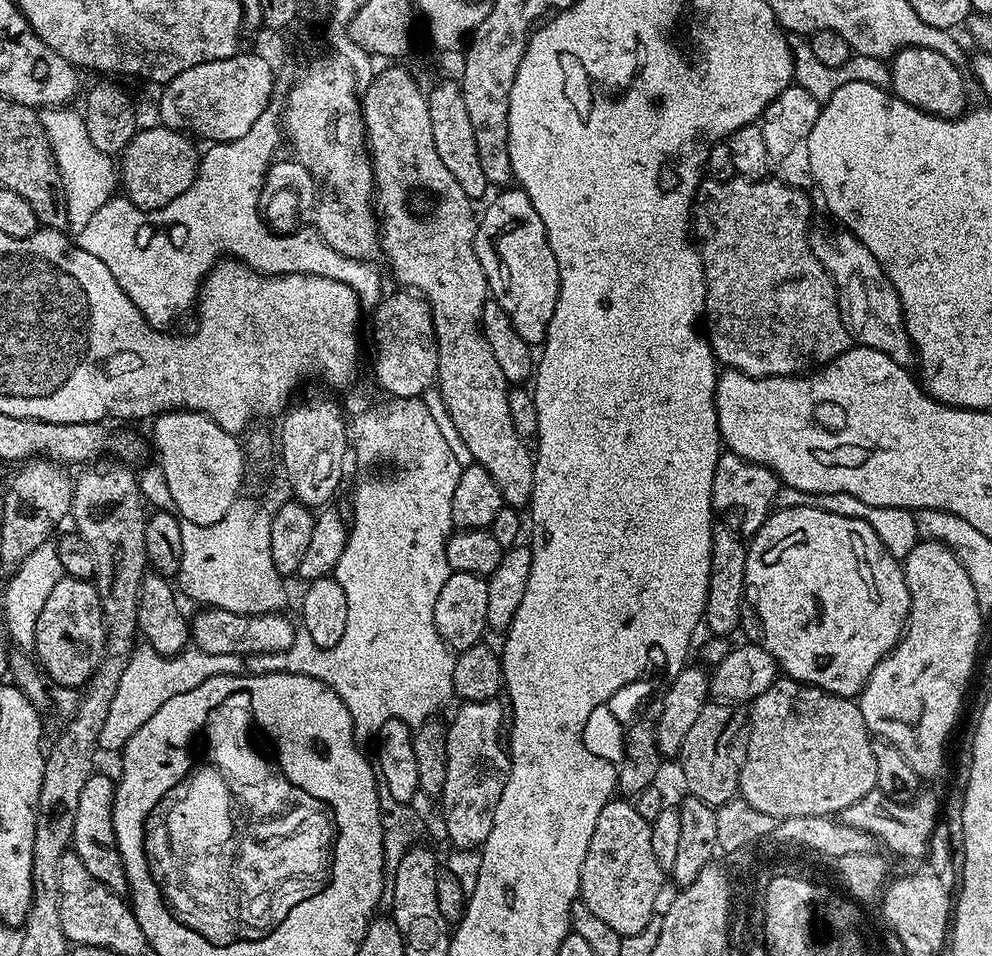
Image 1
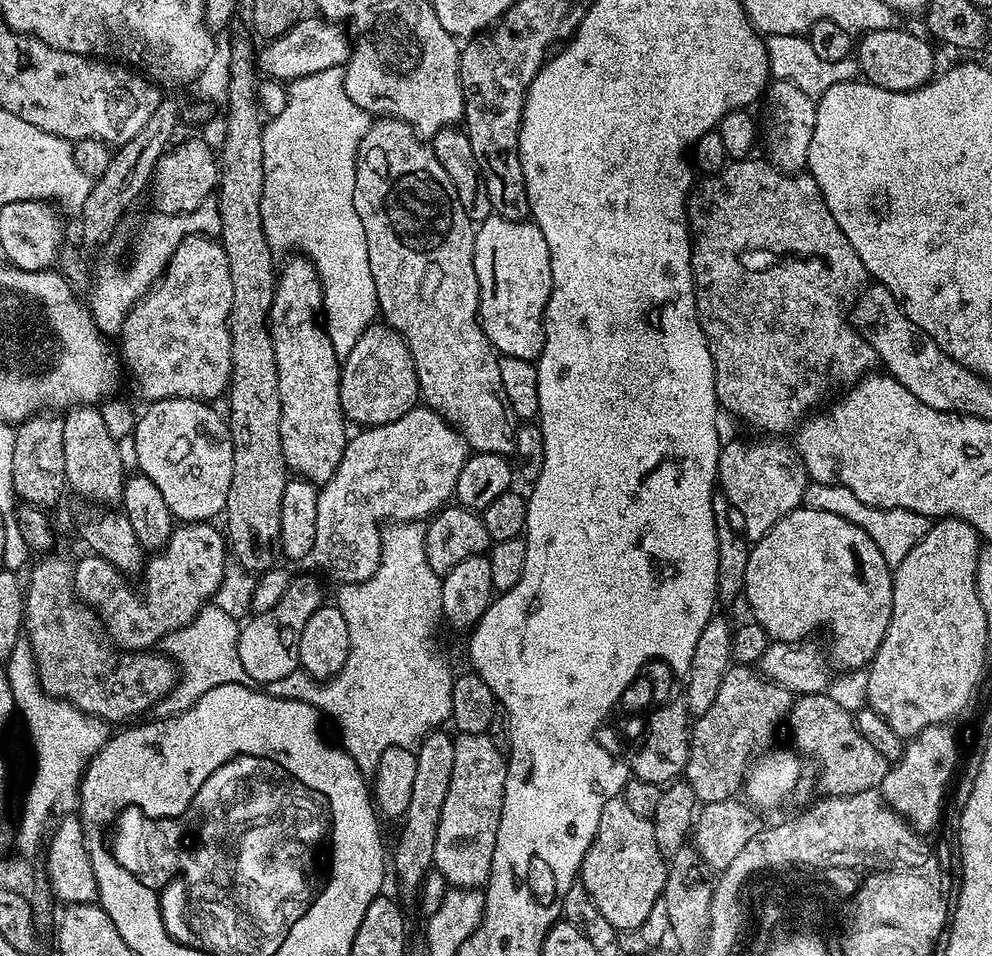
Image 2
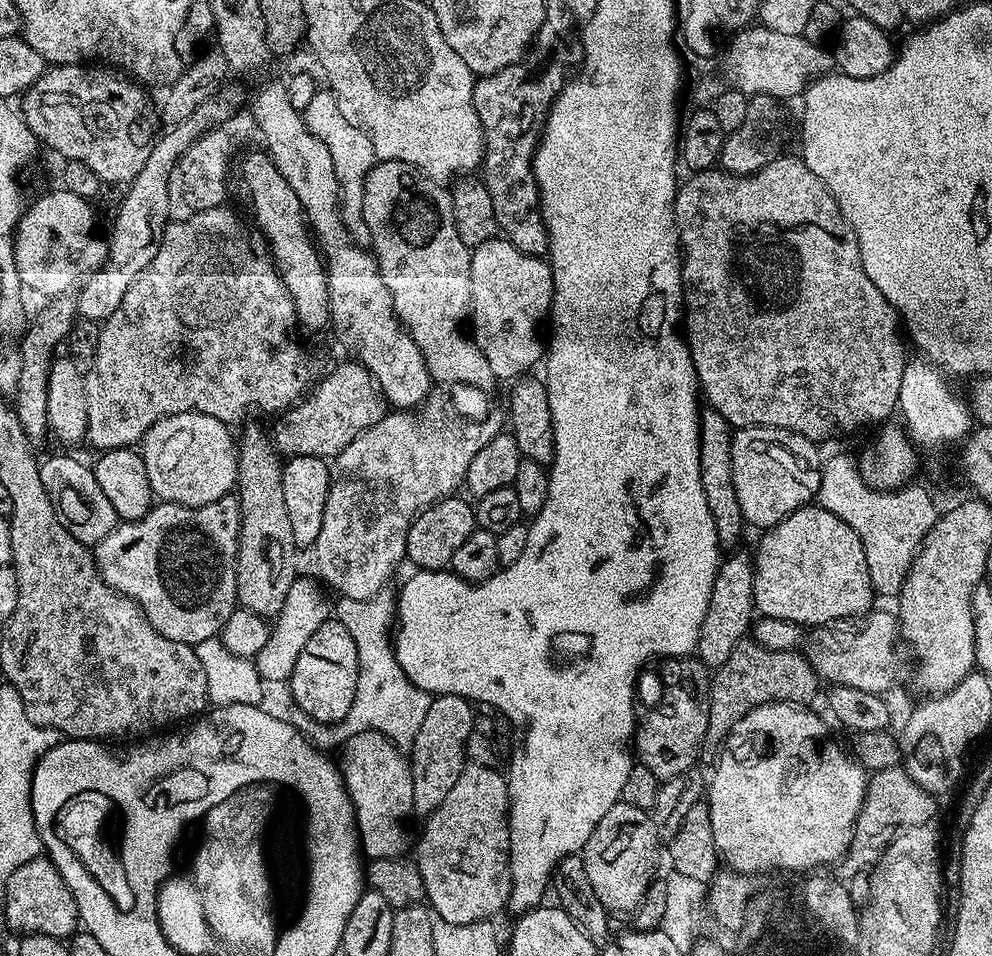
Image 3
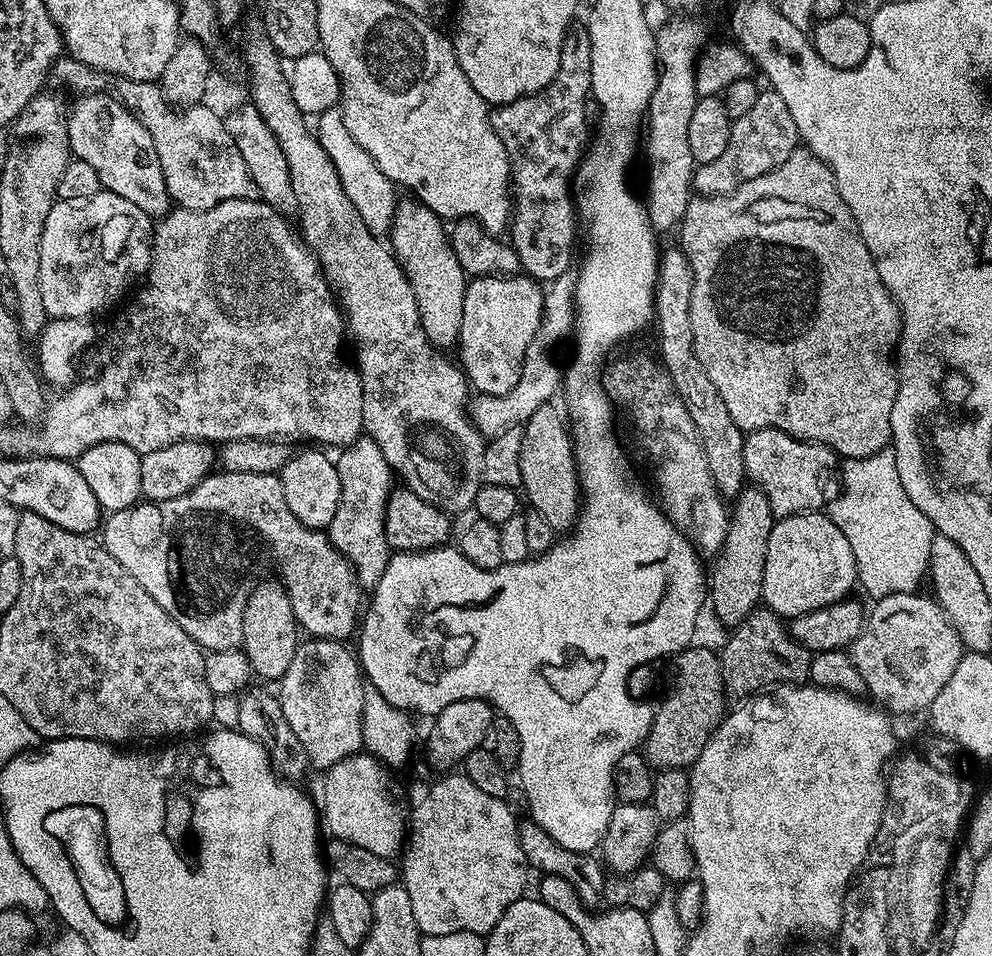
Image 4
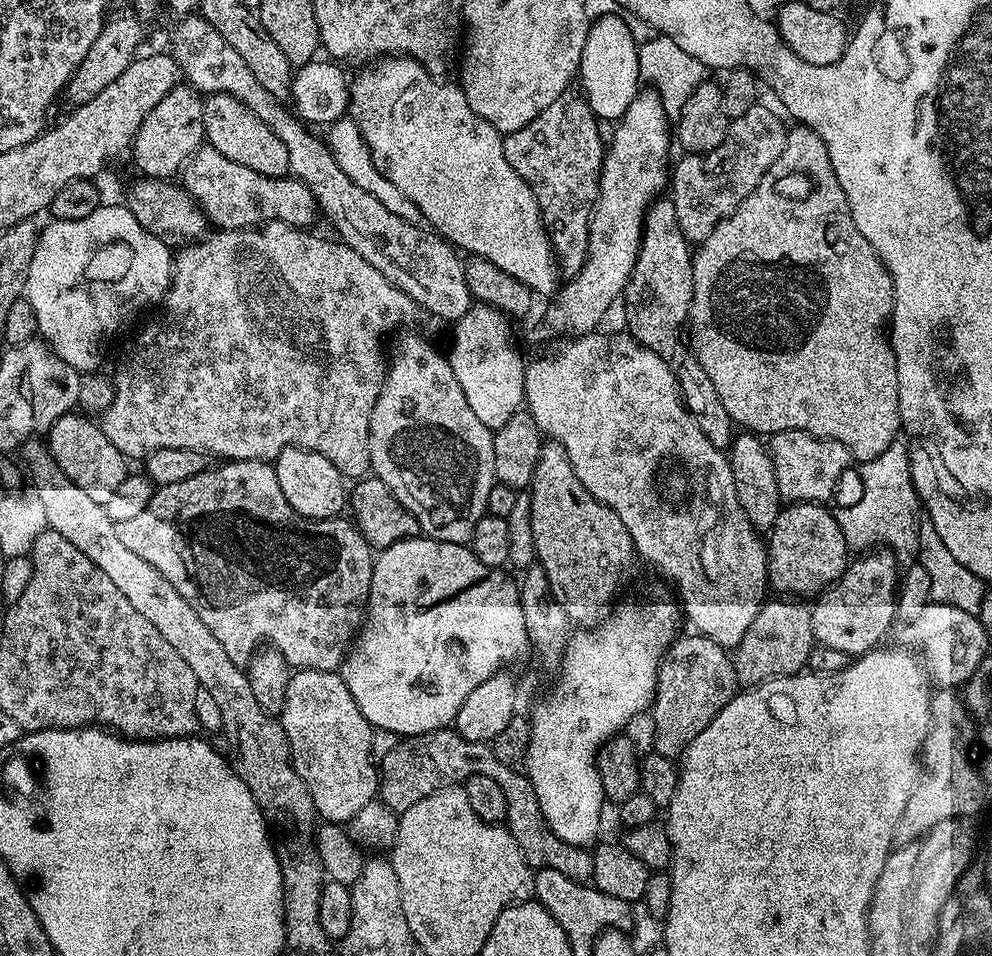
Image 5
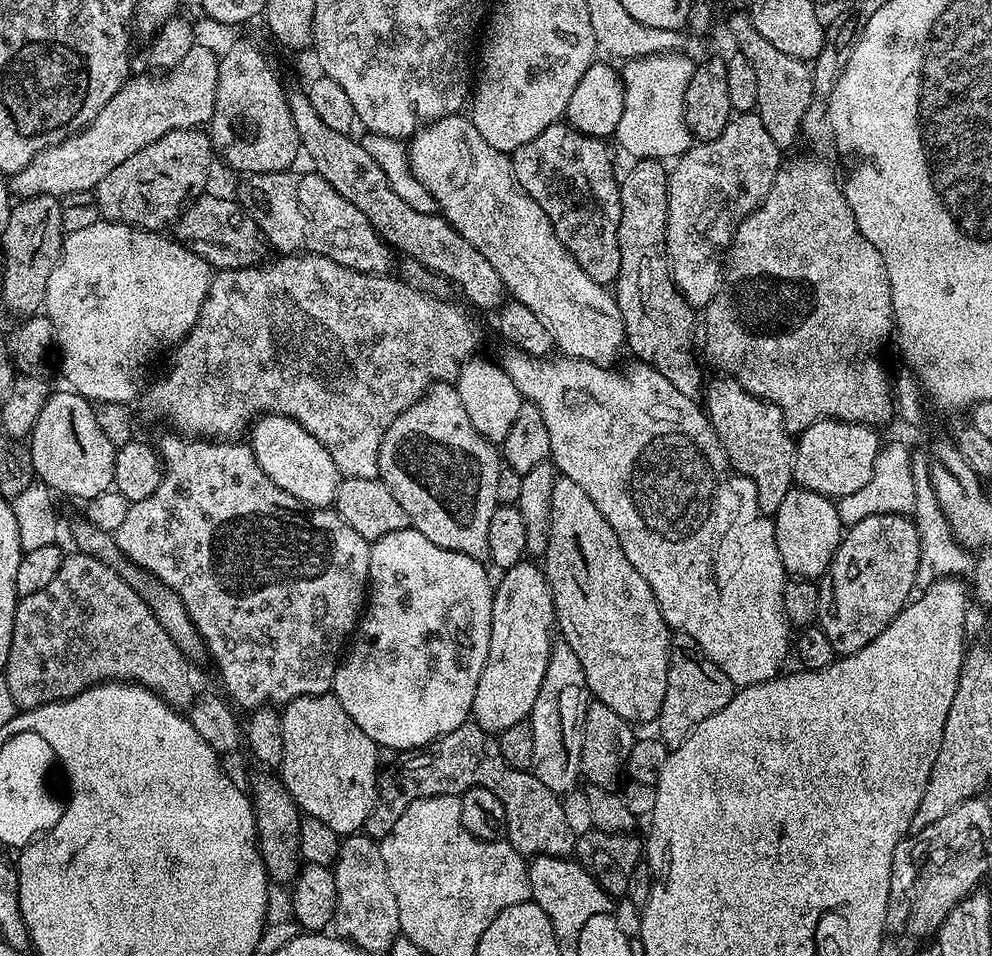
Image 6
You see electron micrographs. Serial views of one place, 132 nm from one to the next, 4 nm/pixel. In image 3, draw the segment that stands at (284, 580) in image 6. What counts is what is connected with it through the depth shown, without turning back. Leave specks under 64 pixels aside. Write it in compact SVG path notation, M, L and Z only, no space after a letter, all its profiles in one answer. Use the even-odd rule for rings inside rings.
M229 494L218 498L218 502L210 502L206 506L198 506L197 508L187 508L181 504L170 504L167 502L157 503L140 520L125 520L117 523L114 531L106 534L106 538L102 538L95 544L94 555L96 568L100 571L100 577L116 592L121 592L123 596L129 596L131 600L135 600L136 605L148 615L150 626L154 626L154 630L158 630L158 634L162 634L174 642L198 646L207 640L217 639L221 635L232 612L238 607L236 599L236 555L238 554L239 541L240 501L235 495Z

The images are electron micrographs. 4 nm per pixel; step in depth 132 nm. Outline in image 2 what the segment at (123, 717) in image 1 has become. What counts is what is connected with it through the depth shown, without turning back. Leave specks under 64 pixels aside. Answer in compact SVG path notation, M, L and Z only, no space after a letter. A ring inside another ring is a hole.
M215 602L205 604L195 618L186 626L164 636L163 655L167 656L178 669L178 679L172 693L160 701L158 708L165 717L184 712L202 694L227 684L248 684L249 678L239 658L239 636L241 625L237 617L226 614Z

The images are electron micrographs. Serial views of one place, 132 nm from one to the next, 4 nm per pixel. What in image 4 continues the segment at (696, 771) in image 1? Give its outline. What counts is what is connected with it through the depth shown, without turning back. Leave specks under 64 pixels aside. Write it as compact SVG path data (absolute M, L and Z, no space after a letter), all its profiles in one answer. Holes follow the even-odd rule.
M767 606L757 607L737 628L731 629L729 636L732 637L724 649L718 652L724 691L729 697L748 698L769 686L799 686L808 680L813 653L793 638L789 625Z

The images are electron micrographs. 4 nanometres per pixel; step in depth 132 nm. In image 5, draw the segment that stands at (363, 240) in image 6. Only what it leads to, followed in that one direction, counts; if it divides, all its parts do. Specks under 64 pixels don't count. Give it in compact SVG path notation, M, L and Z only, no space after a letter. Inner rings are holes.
M201 146L182 169L183 188L194 197L205 216L217 229L255 228L273 222L307 229L318 218L314 194L300 179L267 176L230 162L217 148Z

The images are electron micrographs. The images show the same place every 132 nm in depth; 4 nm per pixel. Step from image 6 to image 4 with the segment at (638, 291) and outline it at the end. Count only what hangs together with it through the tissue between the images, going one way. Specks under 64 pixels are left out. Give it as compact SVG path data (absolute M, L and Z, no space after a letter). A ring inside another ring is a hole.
M679 246L663 249L660 258L660 273L656 283L656 319L654 328L660 331L660 353L658 359L674 382L676 392L684 400L686 410L700 435L706 462L710 465L710 476L718 486L725 501L735 501L736 495L746 487L746 462L744 461L744 438L742 431L730 418L722 394L714 390L714 382L702 370L698 354L694 354L694 334L690 330L690 294L692 293L692 271L690 262Z

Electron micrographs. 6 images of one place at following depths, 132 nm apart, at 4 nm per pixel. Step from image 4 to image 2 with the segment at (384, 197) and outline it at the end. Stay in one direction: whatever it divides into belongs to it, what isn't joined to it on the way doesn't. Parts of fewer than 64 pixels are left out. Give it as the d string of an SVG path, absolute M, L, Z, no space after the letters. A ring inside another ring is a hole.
M343 67L322 70L320 74L303 76L302 78L291 81L286 89L288 101L282 114L271 117L262 128L264 134L264 193L262 194L262 204L260 206L262 226L266 234L266 242L272 249L292 248L288 250L307 256L308 259L312 261L312 265L315 266L316 273L320 279L320 288L324 291L322 323L330 338L330 342L334 346L334 354L342 362L350 354L350 350L354 350L354 342L358 342L358 338L362 338L364 331L367 330L378 316L378 294L374 286L374 278L370 274L370 254L366 250L366 230L362 230L362 218L358 218L358 214L354 210L356 155L360 149L362 138L366 138L366 134L368 133L370 117L368 113L361 110L358 106L354 106L354 102L350 102L350 98L346 94L346 86L344 85Z

